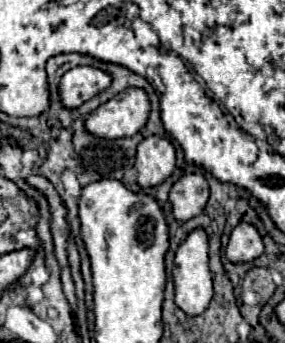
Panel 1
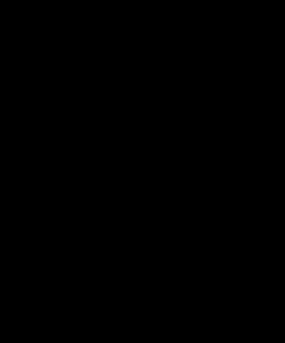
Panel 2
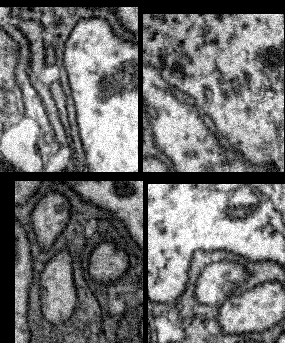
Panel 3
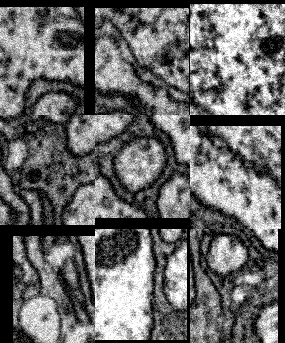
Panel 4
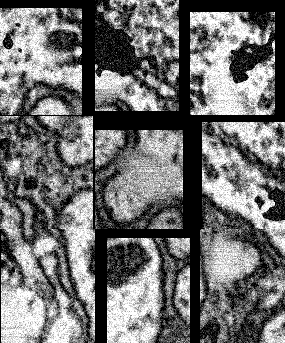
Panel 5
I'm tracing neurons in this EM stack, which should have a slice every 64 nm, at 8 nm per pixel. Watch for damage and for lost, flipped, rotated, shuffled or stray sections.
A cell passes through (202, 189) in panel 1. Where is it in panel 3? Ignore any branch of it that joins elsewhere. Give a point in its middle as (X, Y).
(52, 214)

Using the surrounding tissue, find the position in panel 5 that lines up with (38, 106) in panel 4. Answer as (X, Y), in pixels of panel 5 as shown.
(37, 105)

